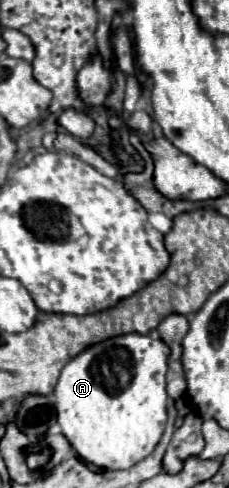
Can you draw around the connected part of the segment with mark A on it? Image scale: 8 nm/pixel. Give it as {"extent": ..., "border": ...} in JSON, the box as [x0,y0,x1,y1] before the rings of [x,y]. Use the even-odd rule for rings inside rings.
{"extent":[55,333,169,471],"border":[[[125,333],[87,347],[63,367],[55,387],[57,423],[83,461],[117,471],[133,467],[155,451],[167,421],[167,359],[169,347],[157,335]]]}

